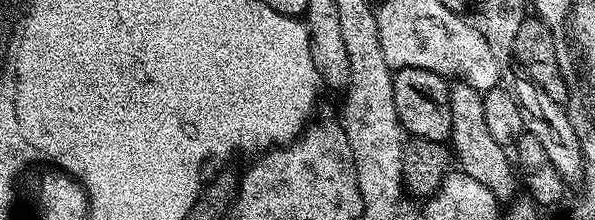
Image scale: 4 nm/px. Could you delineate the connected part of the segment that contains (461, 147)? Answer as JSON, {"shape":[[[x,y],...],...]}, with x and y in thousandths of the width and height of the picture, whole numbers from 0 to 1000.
{"shape":[[[766,377],[758,391],[753,445],[760,491],[760,614],[756,627],[756,677],[773,727],[771,764],[783,800],[800,814],[810,832],[837,905],[861,905],[869,891],[871,786],[864,764],[862,736],[850,700],[849,664],[839,659],[830,623],[824,614],[824,591],[813,536],[810,423],[802,405],[778,377]]]}

